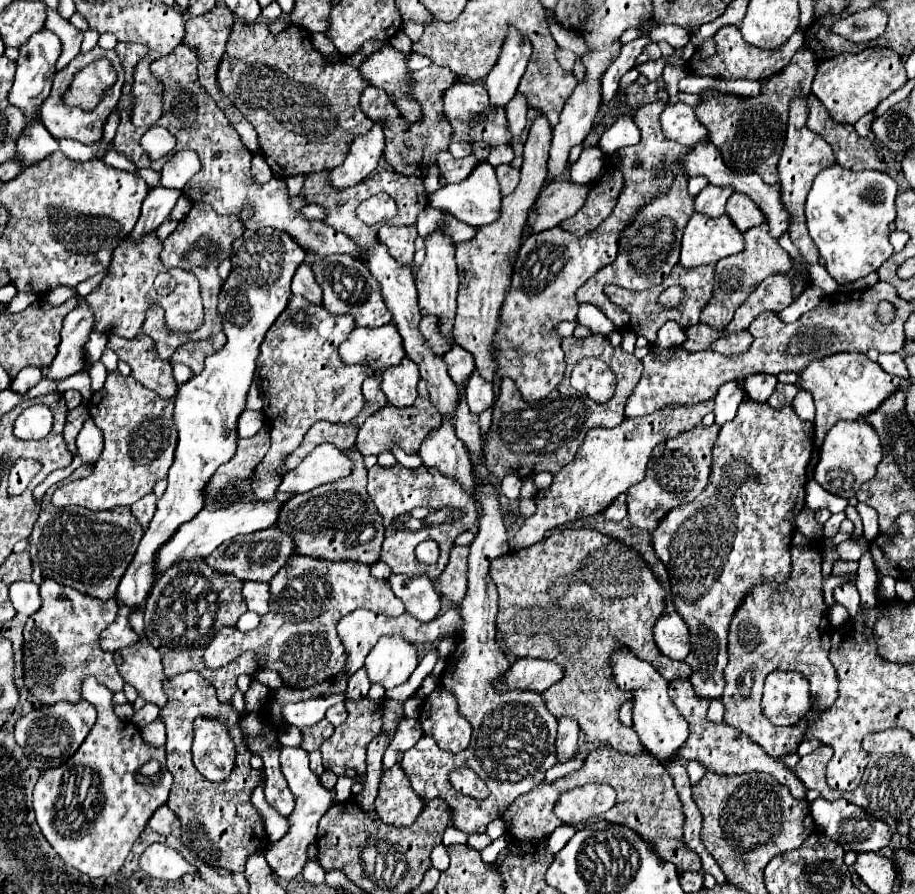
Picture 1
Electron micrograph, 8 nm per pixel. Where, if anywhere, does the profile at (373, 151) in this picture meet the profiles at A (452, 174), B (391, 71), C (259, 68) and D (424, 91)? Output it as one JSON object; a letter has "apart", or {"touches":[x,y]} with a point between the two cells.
{"A":"apart","B":"apart","C":{"touches":[349,146]},"D":{"touches":[384,135]}}

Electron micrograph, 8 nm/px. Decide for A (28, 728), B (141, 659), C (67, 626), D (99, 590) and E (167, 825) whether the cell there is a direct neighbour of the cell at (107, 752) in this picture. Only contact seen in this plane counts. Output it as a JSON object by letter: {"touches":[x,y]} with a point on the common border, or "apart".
{"A":{"touches":[82,741]},"B":"apart","C":{"touches":[97,681]},"D":"apart","E":{"touches":[154,812]}}

